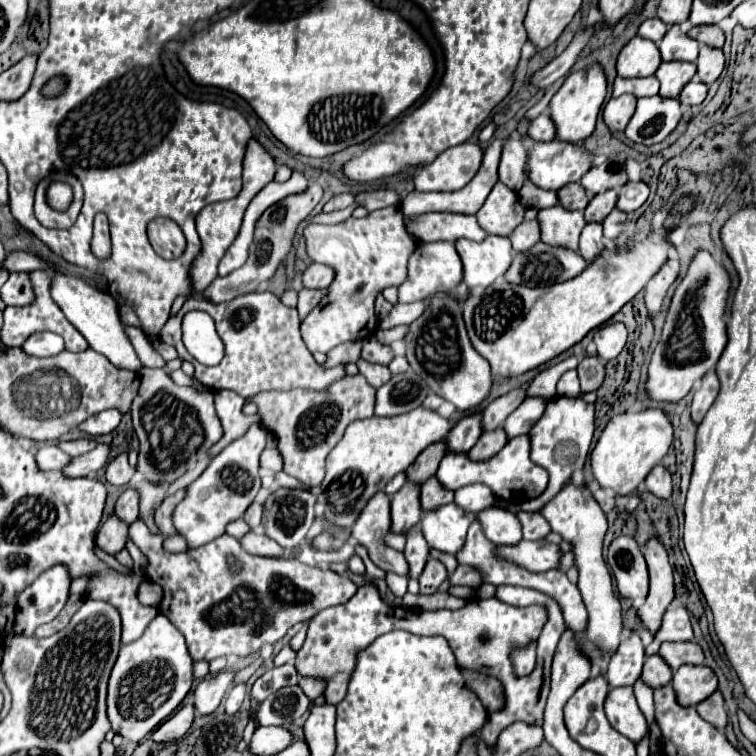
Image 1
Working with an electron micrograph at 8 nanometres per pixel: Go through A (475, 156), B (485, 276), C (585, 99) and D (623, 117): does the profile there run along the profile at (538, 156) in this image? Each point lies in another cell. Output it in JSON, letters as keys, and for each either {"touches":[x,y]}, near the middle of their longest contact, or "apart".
{"A":"apart","B":"apart","C":{"touches":[569,141]},"D":"apart"}

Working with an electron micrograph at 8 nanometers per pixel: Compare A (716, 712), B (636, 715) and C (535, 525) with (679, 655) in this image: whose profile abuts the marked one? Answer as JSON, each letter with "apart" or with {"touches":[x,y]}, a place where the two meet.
{"A":"apart","B":"apart","C":"apart"}

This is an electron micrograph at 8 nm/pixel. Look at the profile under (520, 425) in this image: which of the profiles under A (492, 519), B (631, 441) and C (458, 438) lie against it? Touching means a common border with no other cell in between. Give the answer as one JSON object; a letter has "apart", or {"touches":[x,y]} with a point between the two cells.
{"A":"apart","B":"apart","C":"apart"}

